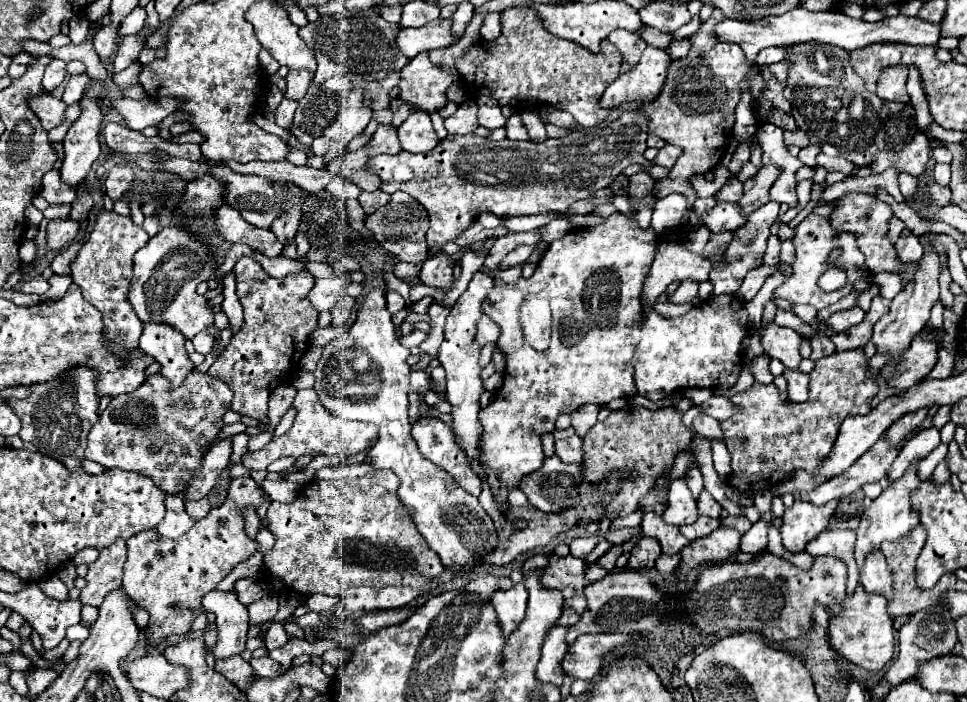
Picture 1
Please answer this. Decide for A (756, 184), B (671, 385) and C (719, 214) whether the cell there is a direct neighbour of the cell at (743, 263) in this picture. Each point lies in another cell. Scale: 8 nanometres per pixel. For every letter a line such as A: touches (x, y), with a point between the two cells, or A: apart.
A: touches (759, 207)
B: touches (724, 294)
C: touches (742, 224)

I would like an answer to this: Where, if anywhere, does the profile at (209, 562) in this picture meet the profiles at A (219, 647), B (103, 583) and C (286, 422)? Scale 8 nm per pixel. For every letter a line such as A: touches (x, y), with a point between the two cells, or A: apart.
A: touches (204, 596)
B: touches (124, 562)
C: apart

